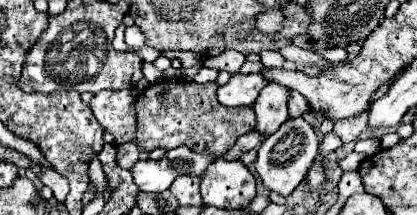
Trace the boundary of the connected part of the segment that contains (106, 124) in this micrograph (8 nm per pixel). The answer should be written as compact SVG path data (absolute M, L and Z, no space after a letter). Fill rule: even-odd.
M131 89L119 91L99 91L93 95L93 99L89 101L89 107L95 115L95 119L103 125L105 131L115 135L115 143L127 143L135 139L136 126L136 112L134 109L135 93Z

